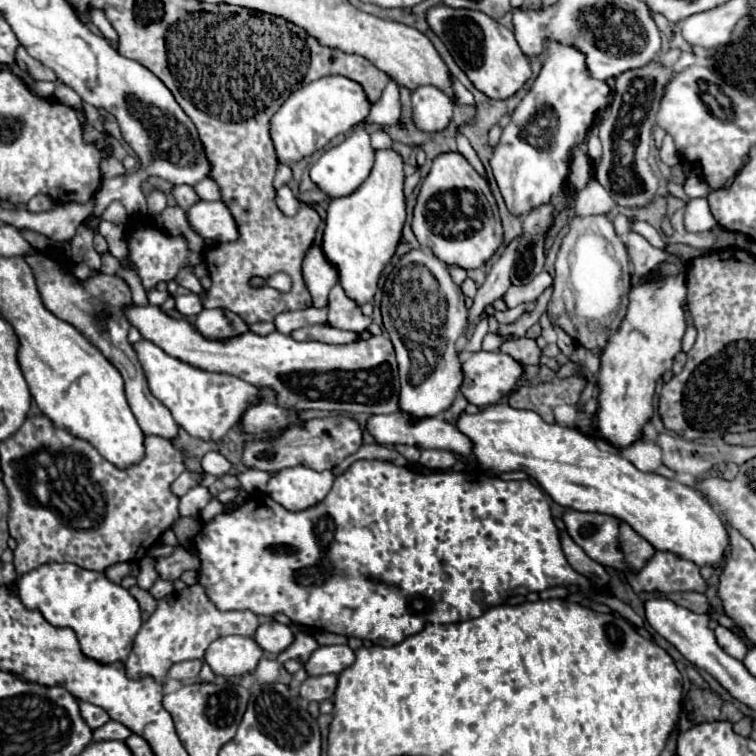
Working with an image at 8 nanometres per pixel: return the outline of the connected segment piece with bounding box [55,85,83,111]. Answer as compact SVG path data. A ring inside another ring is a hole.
M61 85L61 89L57 89L57 99L59 101L63 101L63 103L67 103L69 107L73 107L75 111L83 111L83 101L67 87L67 85Z

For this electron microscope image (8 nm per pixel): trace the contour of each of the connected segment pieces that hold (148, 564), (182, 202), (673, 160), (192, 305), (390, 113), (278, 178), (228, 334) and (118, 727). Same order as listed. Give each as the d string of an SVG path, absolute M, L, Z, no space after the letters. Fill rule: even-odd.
M145 557L145 559L141 561L141 571L139 571L139 575L137 575L137 585L139 585L141 589L149 589L155 581L157 581L157 573L155 573L155 569L153 569L153 559L151 559L151 557Z
M175 185L173 191L171 191L171 195L175 197L175 201L177 201L177 205L179 205L181 209L189 209L195 201L199 201L197 193L195 193L193 187L189 187L189 185Z
M667 135L667 137L663 139L663 145L661 145L661 149L659 149L659 157L661 157L661 161L663 161L665 165L669 165L669 167L673 167L673 165L677 165L677 163L681 161L681 157L679 157L679 153L677 153L677 149L675 149L675 143L673 143L673 139L671 139L671 135Z
M187 293L187 295L175 297L175 309L185 317L195 317L203 309L203 305L195 293Z
M389 81L389 85L383 89L381 99L371 107L369 117L365 119L367 123L377 123L381 127L397 123L401 115L401 105L399 105L399 87L395 81Z
M279 163L279 165L277 165L277 171L275 171L275 181L273 181L273 185L275 185L275 187L281 187L281 185L289 183L289 179L291 179L291 169L289 169L285 163Z
M203 309L193 325L205 339L213 341L225 341L249 331L249 325L239 315L225 309Z
M109 721L105 723L101 729L93 731L93 741L105 741L105 739L127 739L131 735L131 731L117 721Z

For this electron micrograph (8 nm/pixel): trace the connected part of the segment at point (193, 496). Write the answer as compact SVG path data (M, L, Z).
M193 487L189 489L181 499L179 499L179 513L181 517L195 517L201 513L201 509L211 501L213 497L209 495L207 487Z

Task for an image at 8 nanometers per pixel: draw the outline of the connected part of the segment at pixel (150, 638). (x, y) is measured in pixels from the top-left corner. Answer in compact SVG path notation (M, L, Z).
M197 583L193 587L185 587L157 601L157 609L143 623L139 633L133 639L131 655L125 661L129 677L155 677L157 681L165 681L171 665L187 659L201 659L205 649L217 639L225 635L243 635L253 637L259 627L259 619L253 611L219 611L203 587Z

